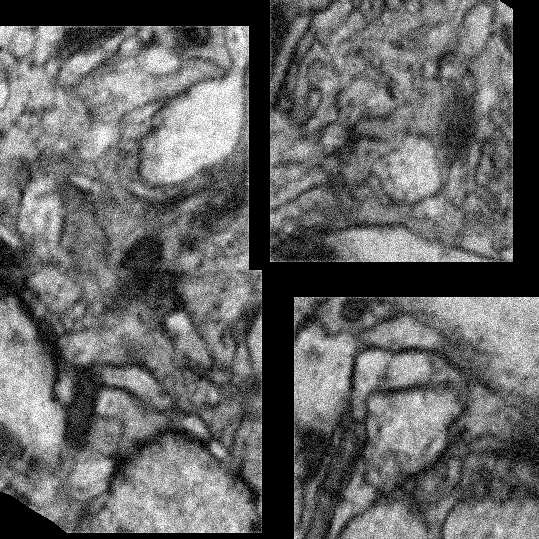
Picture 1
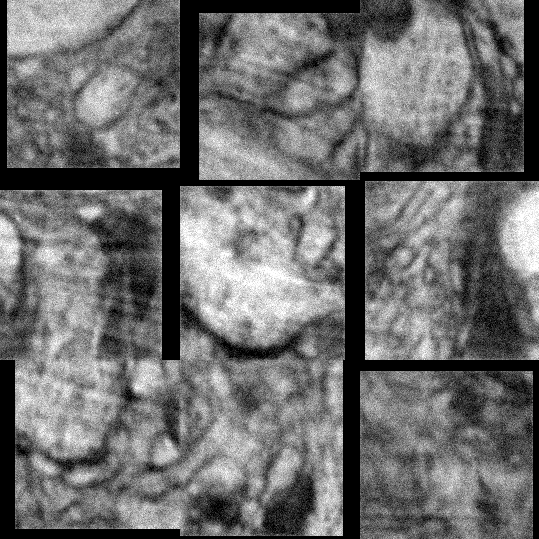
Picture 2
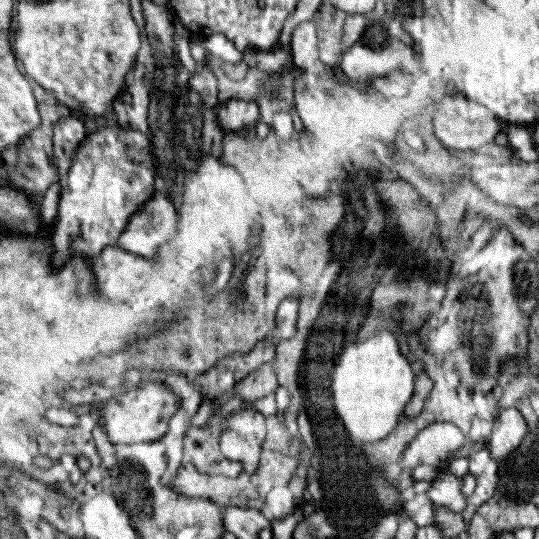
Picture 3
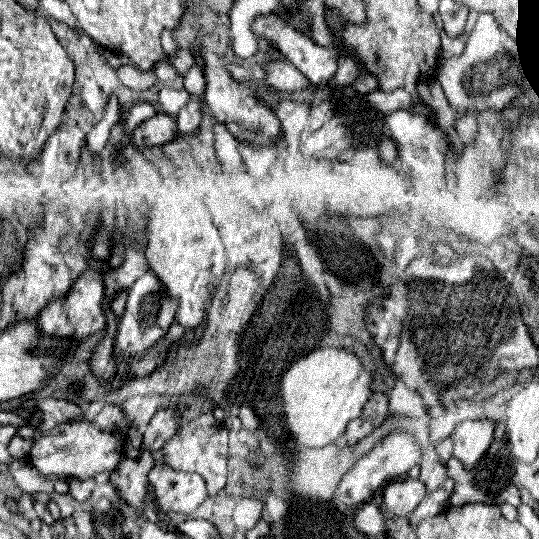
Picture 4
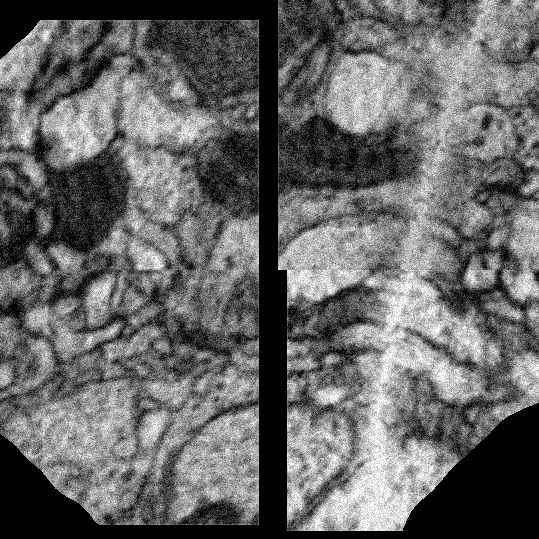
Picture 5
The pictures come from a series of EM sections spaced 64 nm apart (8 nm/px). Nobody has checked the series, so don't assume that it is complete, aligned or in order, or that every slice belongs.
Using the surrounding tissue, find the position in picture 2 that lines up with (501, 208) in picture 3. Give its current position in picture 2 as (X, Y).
(442, 446)

